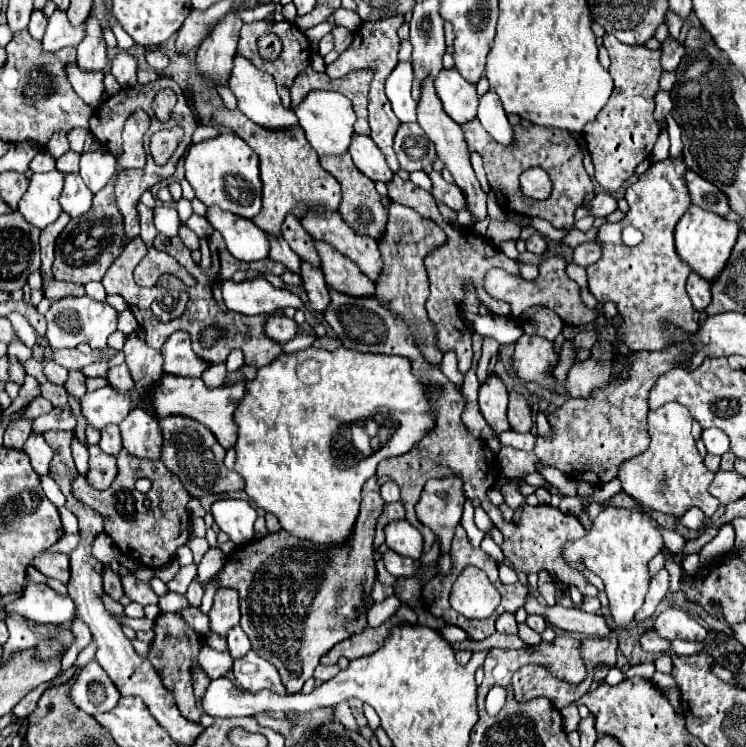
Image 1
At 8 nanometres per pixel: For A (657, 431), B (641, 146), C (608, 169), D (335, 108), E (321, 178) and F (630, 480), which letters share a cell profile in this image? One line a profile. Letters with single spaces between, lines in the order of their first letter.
A F
B C
D
E

